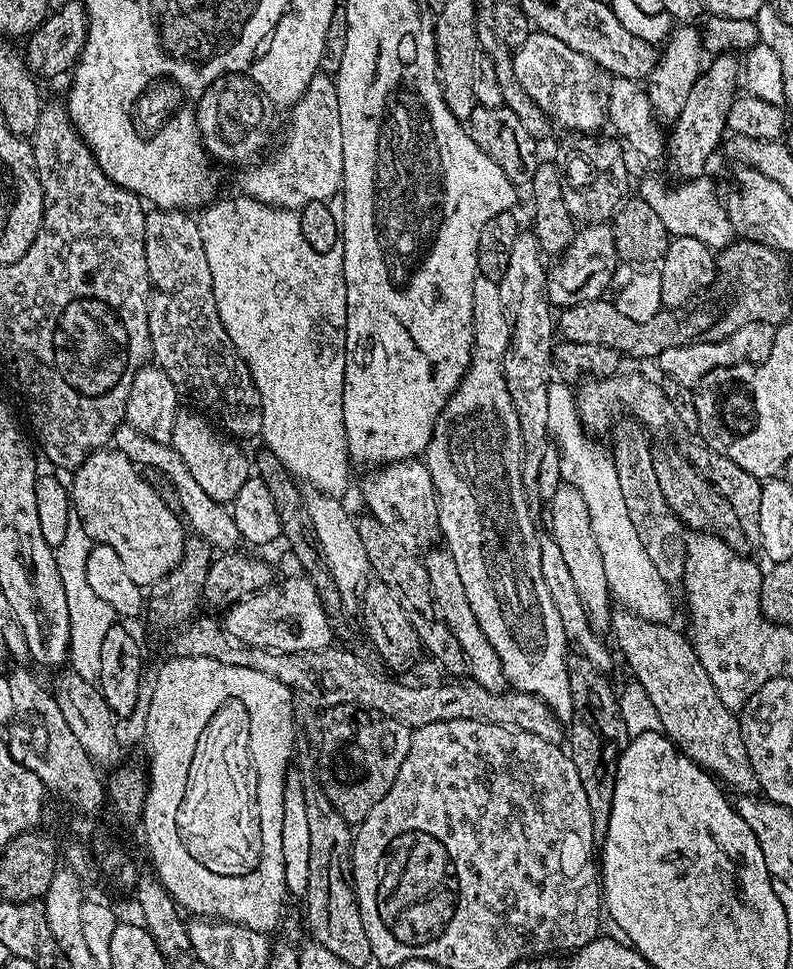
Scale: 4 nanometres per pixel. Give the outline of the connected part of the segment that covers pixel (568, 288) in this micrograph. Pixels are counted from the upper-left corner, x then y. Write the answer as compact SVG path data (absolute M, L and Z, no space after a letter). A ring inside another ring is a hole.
M593 223L577 231L567 252L559 257L560 264L551 265L548 272L546 296L549 301L557 300L560 306L579 300L601 299L612 287L612 276L618 267L614 236L607 223Z

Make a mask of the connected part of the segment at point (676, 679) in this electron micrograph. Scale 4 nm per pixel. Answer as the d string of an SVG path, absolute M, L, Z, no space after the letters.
M627 610L613 611L610 632L611 635L616 635L617 646L636 675L635 683L644 688L646 694L650 694L650 702L654 702L654 710L658 710L658 718L662 718L664 735L705 772L711 772L721 785L729 789L737 788L737 793L740 794L759 793L760 783L746 754L737 713L722 706L722 698L718 690L714 690L714 682L710 682L706 670L702 670L702 662L698 662L698 654L692 648L691 639L685 633L683 636L682 633L675 632L668 624L655 624Z

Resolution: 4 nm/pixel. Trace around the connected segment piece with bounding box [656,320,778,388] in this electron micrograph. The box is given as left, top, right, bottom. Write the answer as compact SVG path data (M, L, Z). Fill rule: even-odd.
M761 320L750 322L736 328L734 334L728 335L726 339L670 347L656 358L656 364L659 364L666 375L690 388L699 384L702 377L716 368L728 368L730 365L743 363L763 364L775 353L777 331L773 324Z

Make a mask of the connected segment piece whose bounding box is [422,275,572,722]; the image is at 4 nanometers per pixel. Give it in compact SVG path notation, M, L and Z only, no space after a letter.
M477 275L472 283L474 290L474 314L472 327L472 364L460 380L456 392L446 402L438 414L436 429L422 459L430 470L430 478L436 487L436 499L440 501L439 533L452 553L458 566L458 578L466 590L470 610L478 618L482 634L494 646L502 662L505 681L515 691L529 692L550 708L562 722L572 719L572 699L570 698L570 678L568 677L568 655L570 641L558 610L554 610L554 598L542 582L542 562L540 561L540 536L532 525L532 512L528 509L529 496L524 493L520 461L524 455L524 443L518 426L518 414L514 402L510 402L510 390L506 390L504 377L504 356L512 342L512 321L502 306L500 285L495 280Z

